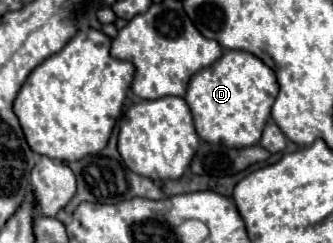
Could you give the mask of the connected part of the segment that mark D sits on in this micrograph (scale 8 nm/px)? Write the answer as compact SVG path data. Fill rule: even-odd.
M225 50L217 62L191 78L185 100L191 108L199 138L223 146L245 148L259 144L277 92L279 84L275 72L263 64L263 60L249 52Z

